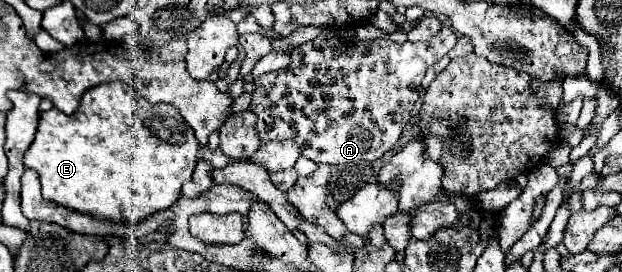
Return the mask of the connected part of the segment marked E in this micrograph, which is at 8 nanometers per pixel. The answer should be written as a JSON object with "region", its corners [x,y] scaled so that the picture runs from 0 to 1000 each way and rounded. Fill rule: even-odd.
{"region":[[[169,305],[143,327],[116,423],[105,423],[95,401],[66,415],[56,518],[43,548],[37,599],[63,636],[72,732],[159,805],[169,798],[175,813],[220,827],[243,783],[272,768],[285,746],[291,688],[307,658],[317,585],[317,511],[285,393],[272,379],[246,386],[201,305]]]}

